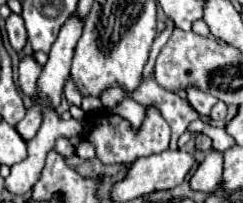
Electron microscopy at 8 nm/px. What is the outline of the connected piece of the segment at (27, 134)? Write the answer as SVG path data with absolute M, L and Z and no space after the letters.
M34 103L28 111L26 111L26 115L24 115L24 119L16 125L16 131L22 135L22 139L24 141L30 141L36 133L38 133L38 129L40 129L40 125L42 125L42 113L40 113L40 105L38 103Z

